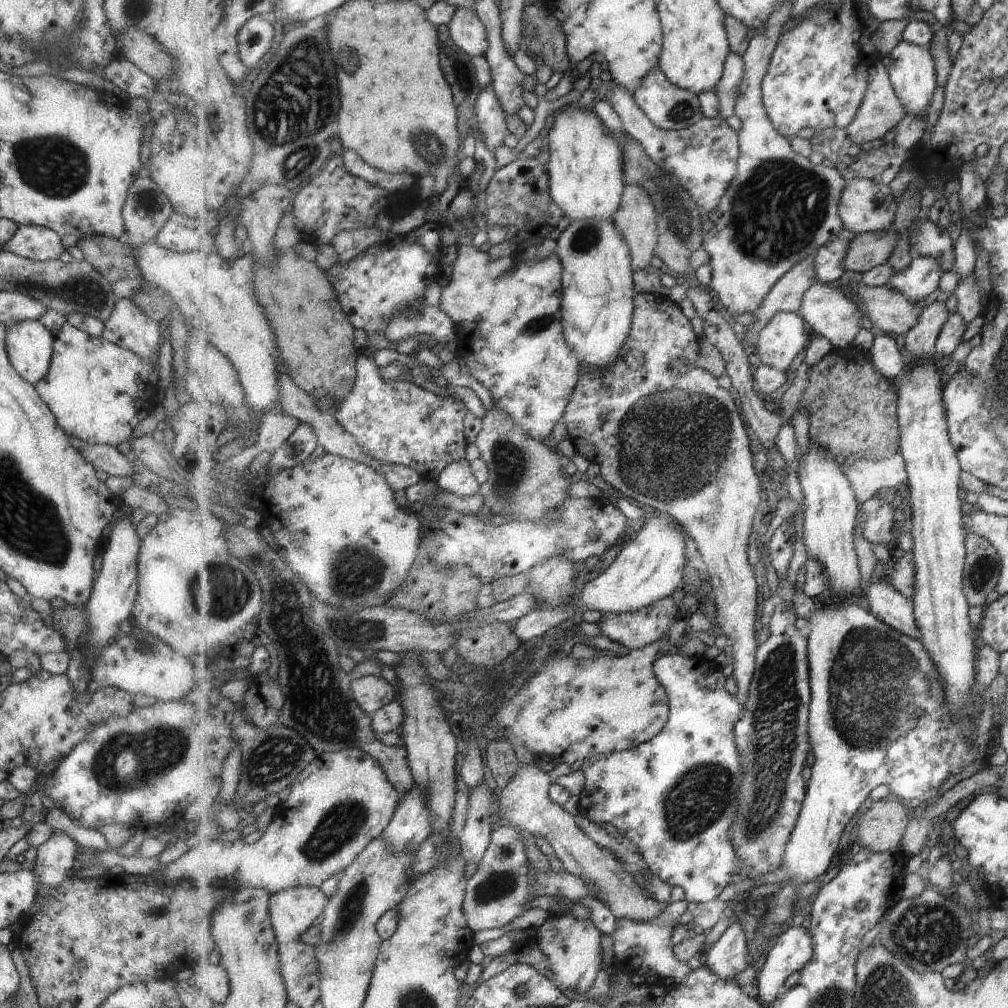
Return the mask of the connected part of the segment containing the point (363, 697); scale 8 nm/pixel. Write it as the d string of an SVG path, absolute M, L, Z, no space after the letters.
M366 675L352 681L353 696L367 714L375 714L383 706L398 700L396 688L381 676Z

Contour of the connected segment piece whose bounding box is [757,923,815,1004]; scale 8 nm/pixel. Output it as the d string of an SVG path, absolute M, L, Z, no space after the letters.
M798 923L779 934L757 978L759 994L765 1003L775 1002L789 976L801 972L814 954L813 936Z

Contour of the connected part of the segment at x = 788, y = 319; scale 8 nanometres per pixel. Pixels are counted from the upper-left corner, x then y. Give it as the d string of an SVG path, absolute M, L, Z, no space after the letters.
M781 311L761 331L756 352L763 365L785 372L810 341L804 318L798 313Z

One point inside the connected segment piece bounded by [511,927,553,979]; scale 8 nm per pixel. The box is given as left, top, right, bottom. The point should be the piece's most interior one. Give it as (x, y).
(527, 949)

